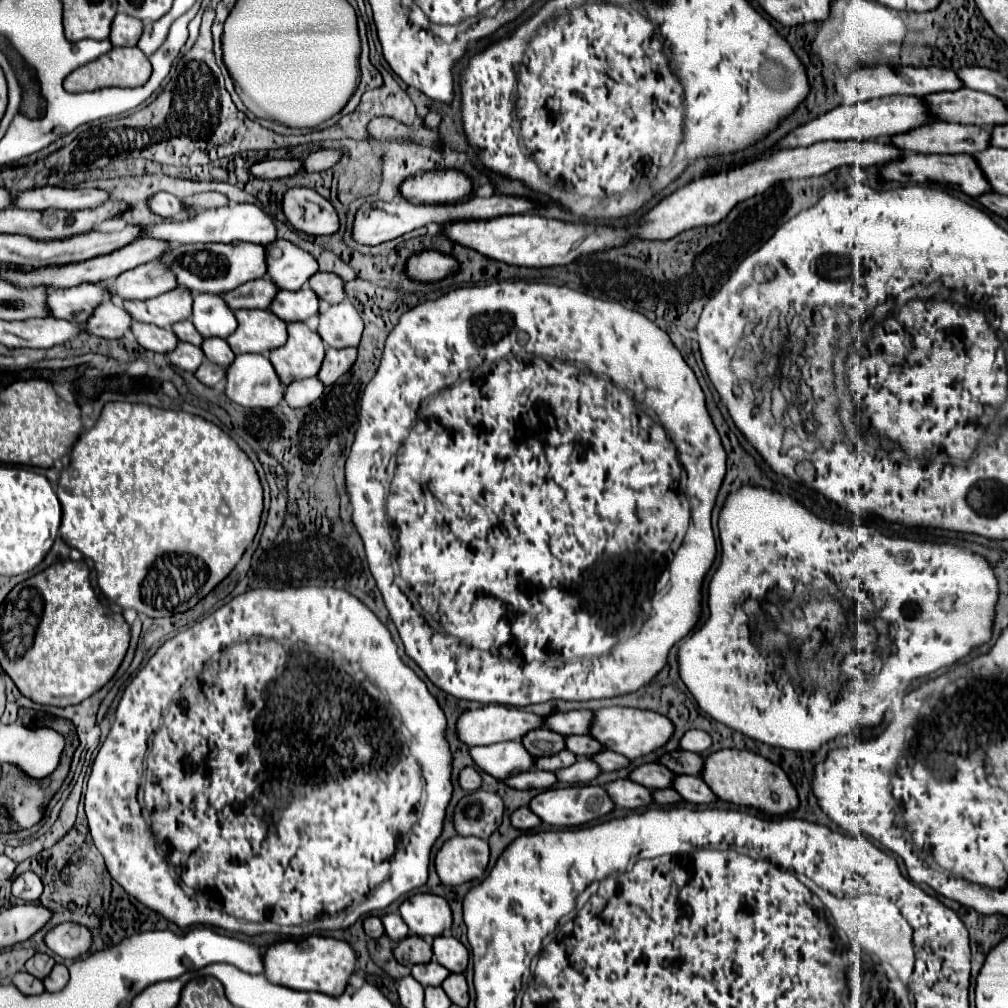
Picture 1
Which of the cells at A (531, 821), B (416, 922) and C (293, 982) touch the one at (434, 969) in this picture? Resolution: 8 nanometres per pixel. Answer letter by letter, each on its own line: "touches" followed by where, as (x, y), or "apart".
A: apart
B: apart
C: apart

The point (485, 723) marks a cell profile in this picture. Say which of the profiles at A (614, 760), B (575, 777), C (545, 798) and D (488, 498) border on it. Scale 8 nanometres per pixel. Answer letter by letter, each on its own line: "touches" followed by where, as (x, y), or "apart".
A: apart
B: apart
C: apart
D: touches (503, 705)

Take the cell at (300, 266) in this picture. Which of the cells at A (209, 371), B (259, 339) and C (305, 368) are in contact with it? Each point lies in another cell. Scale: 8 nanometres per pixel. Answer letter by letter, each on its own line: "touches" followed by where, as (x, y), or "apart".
A: apart
B: apart
C: apart

